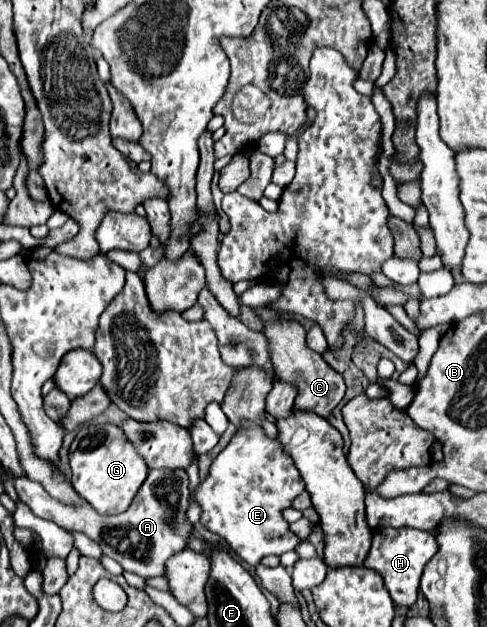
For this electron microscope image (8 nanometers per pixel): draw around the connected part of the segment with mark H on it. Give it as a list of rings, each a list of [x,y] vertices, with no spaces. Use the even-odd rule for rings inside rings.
[[[381,527],[373,533],[373,543],[371,543],[371,549],[369,549],[363,565],[377,571],[383,577],[385,587],[397,605],[411,607],[417,601],[419,579],[421,579],[423,567],[437,551],[439,551],[439,543],[433,533],[417,531],[411,527],[399,527],[399,529]]]

